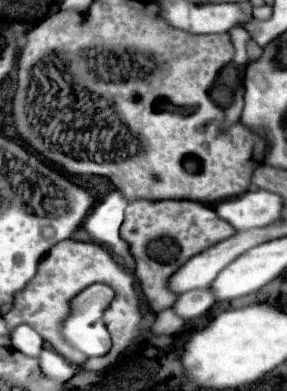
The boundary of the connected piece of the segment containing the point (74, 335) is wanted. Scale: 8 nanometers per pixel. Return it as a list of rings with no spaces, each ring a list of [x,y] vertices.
[[[92,284],[90,288],[84,288],[78,296],[74,296],[74,300],[70,300],[70,316],[66,316],[60,328],[62,338],[86,356],[104,356],[110,350],[110,334],[102,320],[102,310],[112,302],[112,298],[114,292],[110,292],[110,288],[104,284]]]

